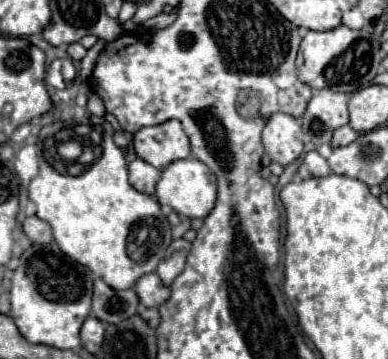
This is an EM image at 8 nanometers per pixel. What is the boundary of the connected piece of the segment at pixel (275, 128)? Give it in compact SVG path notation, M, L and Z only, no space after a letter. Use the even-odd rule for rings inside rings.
M273 114L263 128L263 146L273 162L281 166L291 164L303 152L301 124L289 114Z

